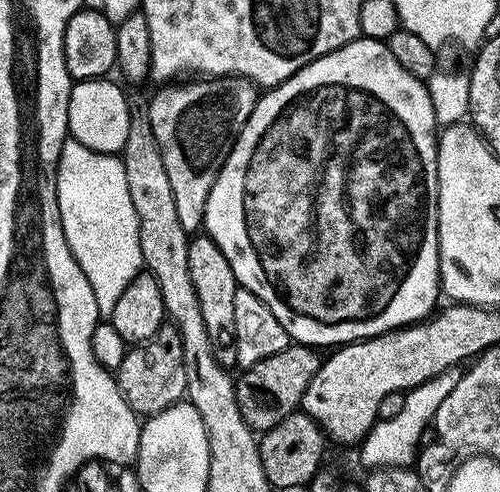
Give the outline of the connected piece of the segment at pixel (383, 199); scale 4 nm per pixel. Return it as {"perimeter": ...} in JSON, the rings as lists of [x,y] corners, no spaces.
{"perimeter":[[[359,36],[344,47],[316,58],[287,81],[267,88],[261,94],[252,115],[238,132],[226,162],[218,172],[216,183],[206,204],[204,229],[216,247],[224,251],[224,259],[232,267],[241,288],[252,291],[280,319],[280,327],[288,331],[291,342],[311,347],[341,347],[351,341],[379,337],[390,329],[400,329],[424,321],[435,312],[440,282],[438,279],[438,133],[434,108],[425,80],[413,77],[398,62],[386,41]]]}

